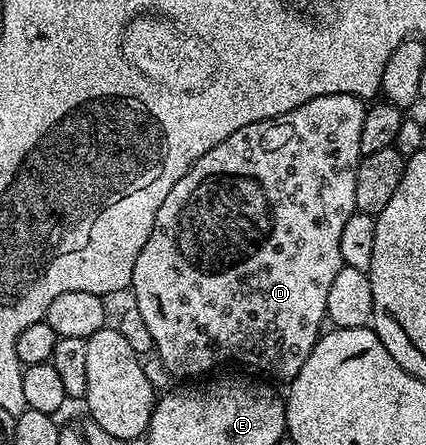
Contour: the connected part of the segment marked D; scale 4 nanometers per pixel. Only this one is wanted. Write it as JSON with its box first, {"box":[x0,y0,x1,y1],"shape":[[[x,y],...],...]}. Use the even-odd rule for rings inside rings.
{"box":[130,93,366,379],"shape":[[[337,93],[308,99],[308,103],[279,117],[270,117],[260,123],[248,123],[248,127],[240,127],[240,131],[228,135],[224,143],[216,143],[216,147],[203,155],[179,179],[176,187],[168,191],[168,199],[164,199],[164,203],[160,203],[160,211],[156,211],[152,235],[148,235],[148,243],[144,243],[140,255],[136,255],[130,289],[134,293],[133,308],[140,311],[140,316],[144,318],[144,323],[152,334],[154,353],[172,376],[202,379],[210,375],[205,373],[212,372],[225,361],[235,361],[238,365],[259,369],[270,377],[286,377],[285,379],[293,379],[300,367],[304,367],[308,355],[323,332],[322,321],[324,325],[327,320],[328,290],[332,287],[332,279],[336,279],[343,266],[340,237],[344,232],[344,223],[348,223],[348,219],[356,211],[356,171],[364,156],[360,151],[360,127],[364,127],[366,111],[363,98]]]}

